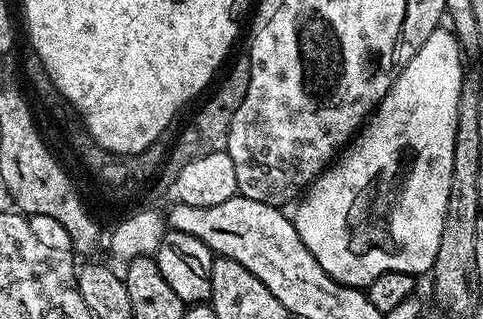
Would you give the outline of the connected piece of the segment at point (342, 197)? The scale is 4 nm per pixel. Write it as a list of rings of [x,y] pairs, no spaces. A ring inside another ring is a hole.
[[[447,26],[436,27],[418,53],[395,72],[384,99],[343,154],[317,175],[295,204],[298,237],[302,237],[314,261],[332,279],[348,287],[364,289],[382,277],[382,273],[397,271],[420,277],[423,271],[431,272],[438,241],[442,241],[442,217],[446,217],[446,200],[450,198],[450,173],[454,173],[454,132],[458,129],[458,97],[462,95],[466,78],[464,62],[456,35]]]

